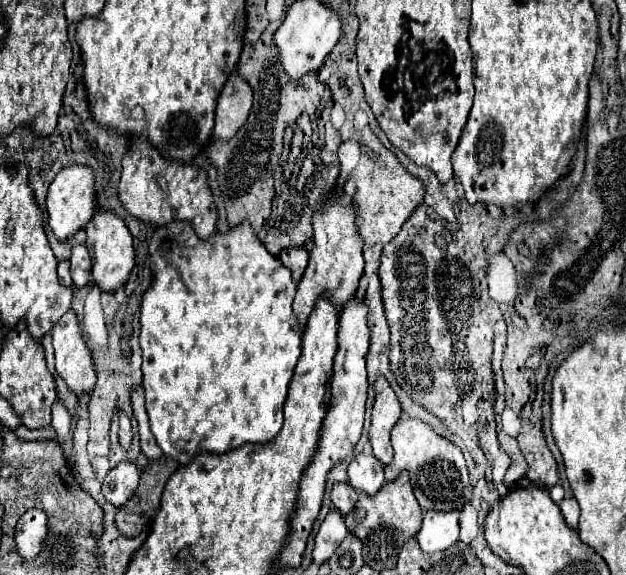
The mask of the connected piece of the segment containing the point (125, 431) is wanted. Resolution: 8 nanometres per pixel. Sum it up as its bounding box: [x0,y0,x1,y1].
[119,414,133,448]

